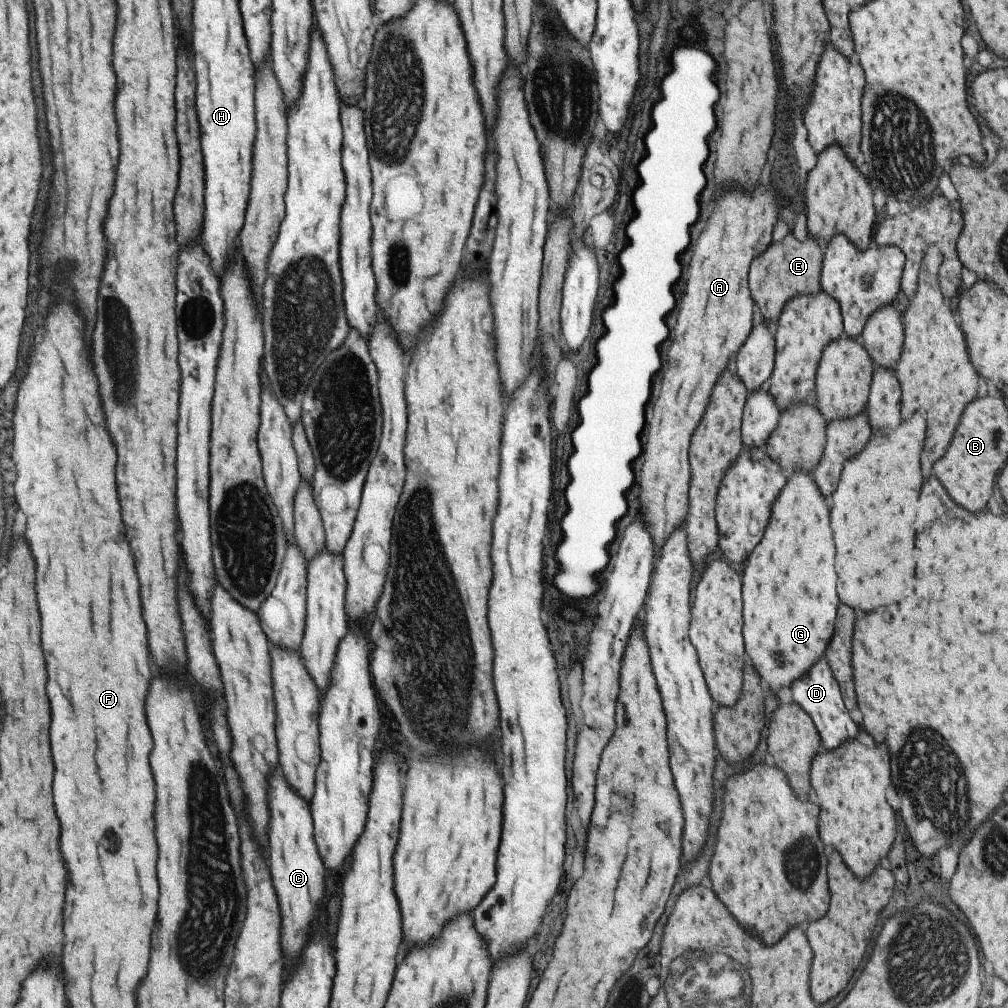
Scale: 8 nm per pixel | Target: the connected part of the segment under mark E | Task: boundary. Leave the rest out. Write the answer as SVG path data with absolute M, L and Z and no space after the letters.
M789 232L781 244L769 246L767 252L753 260L749 266L749 294L767 326L774 327L783 307L794 296L814 295L820 291L820 268L824 253L822 247L819 241L809 236L804 242L799 242L795 233Z

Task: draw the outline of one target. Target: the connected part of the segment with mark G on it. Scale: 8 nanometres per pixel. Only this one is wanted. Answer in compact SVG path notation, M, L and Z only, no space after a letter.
M794 472L773 501L771 518L765 536L749 554L741 574L743 584L743 646L744 654L753 670L765 680L766 693L776 696L781 686L790 686L800 679L821 658L833 634L835 608L835 572L833 572L833 538L829 528L829 510L819 496L815 484L807 474Z

